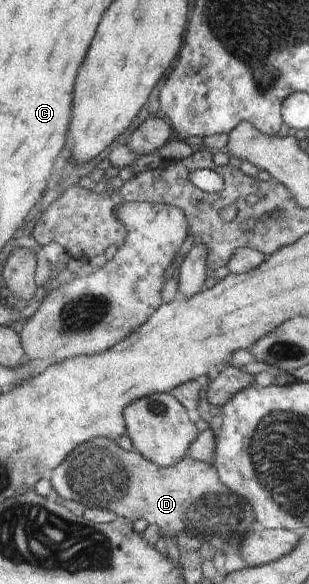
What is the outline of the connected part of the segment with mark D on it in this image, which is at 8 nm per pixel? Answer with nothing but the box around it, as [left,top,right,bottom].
[50,438,257,554]

